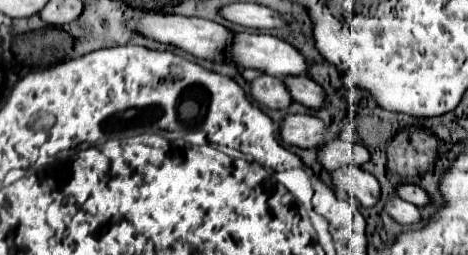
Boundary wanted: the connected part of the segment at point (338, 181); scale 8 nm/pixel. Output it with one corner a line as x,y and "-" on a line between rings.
347,165
343,169
333,171
331,177
333,177
333,183
337,187
345,189
363,207
373,207
381,199
381,185
379,185
379,181
371,173
361,171
361,167

